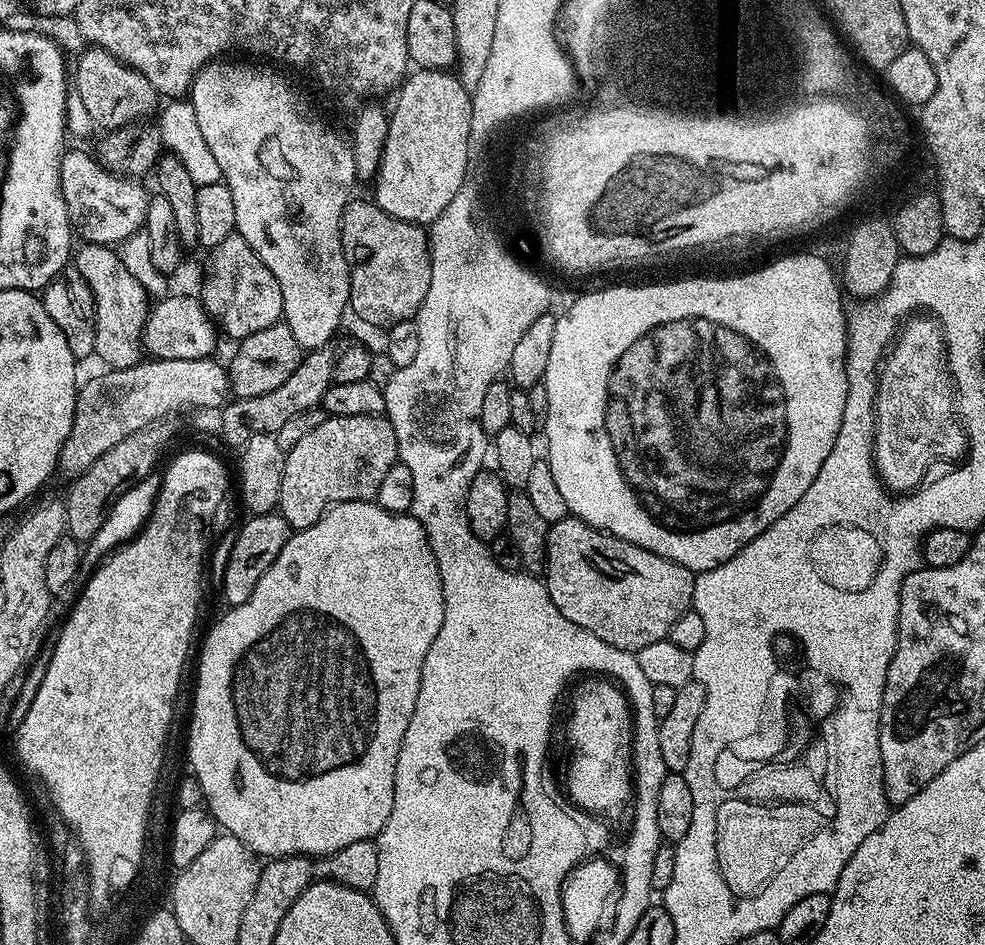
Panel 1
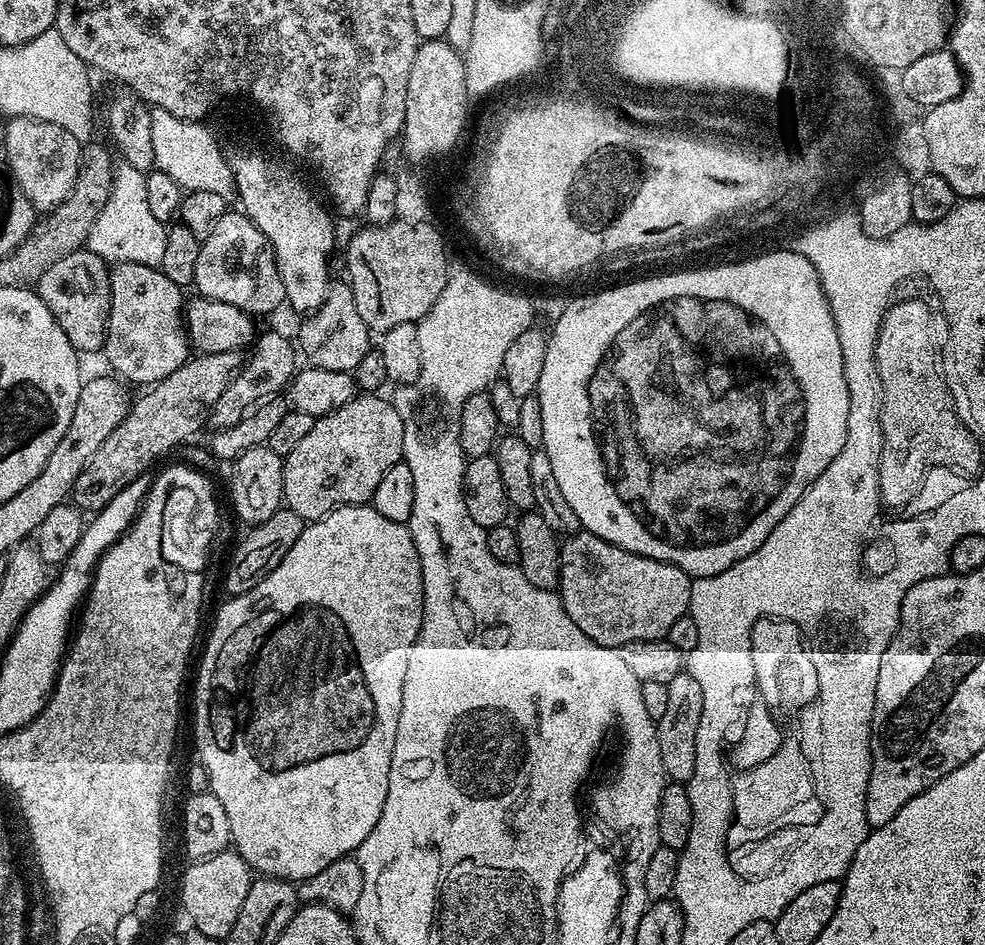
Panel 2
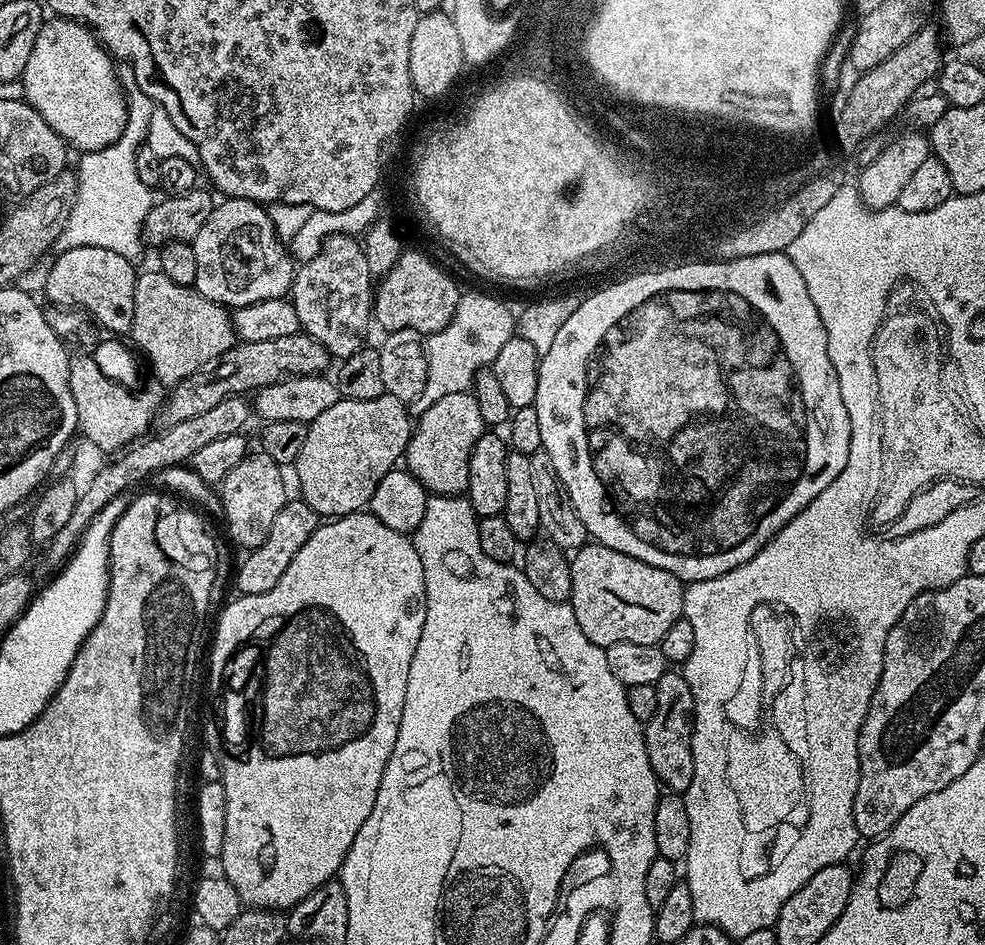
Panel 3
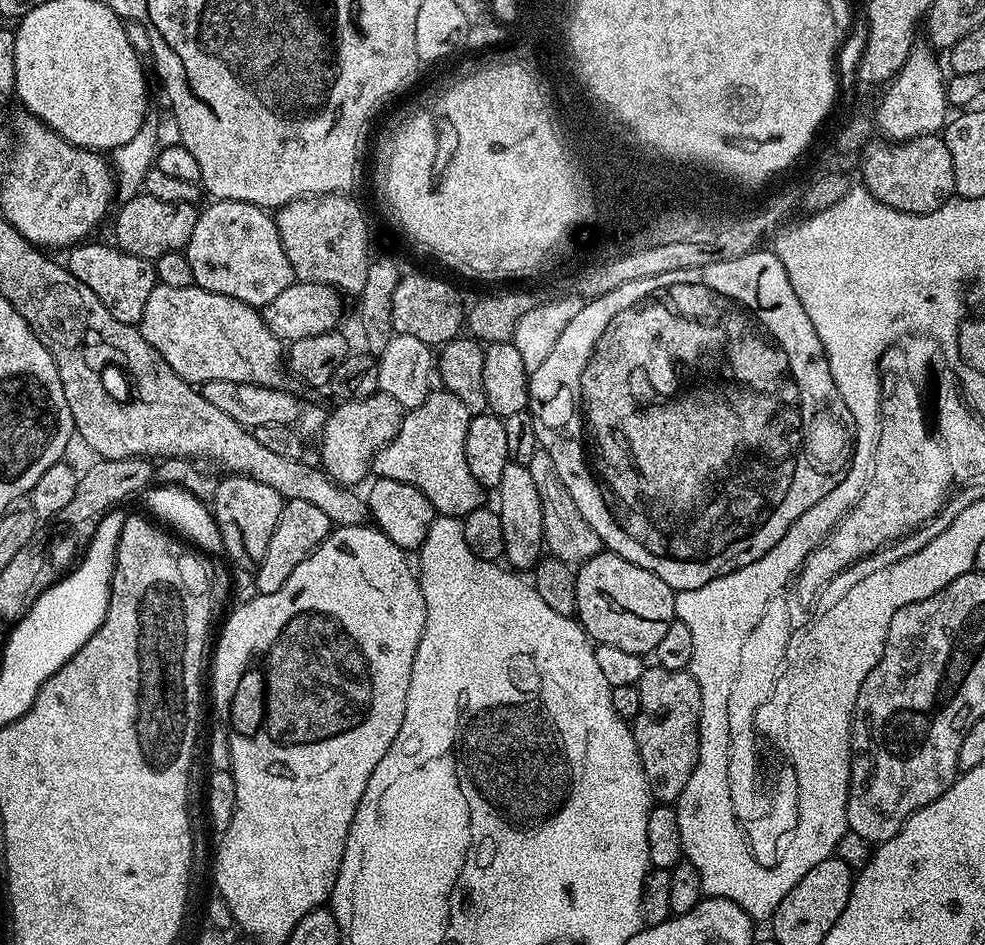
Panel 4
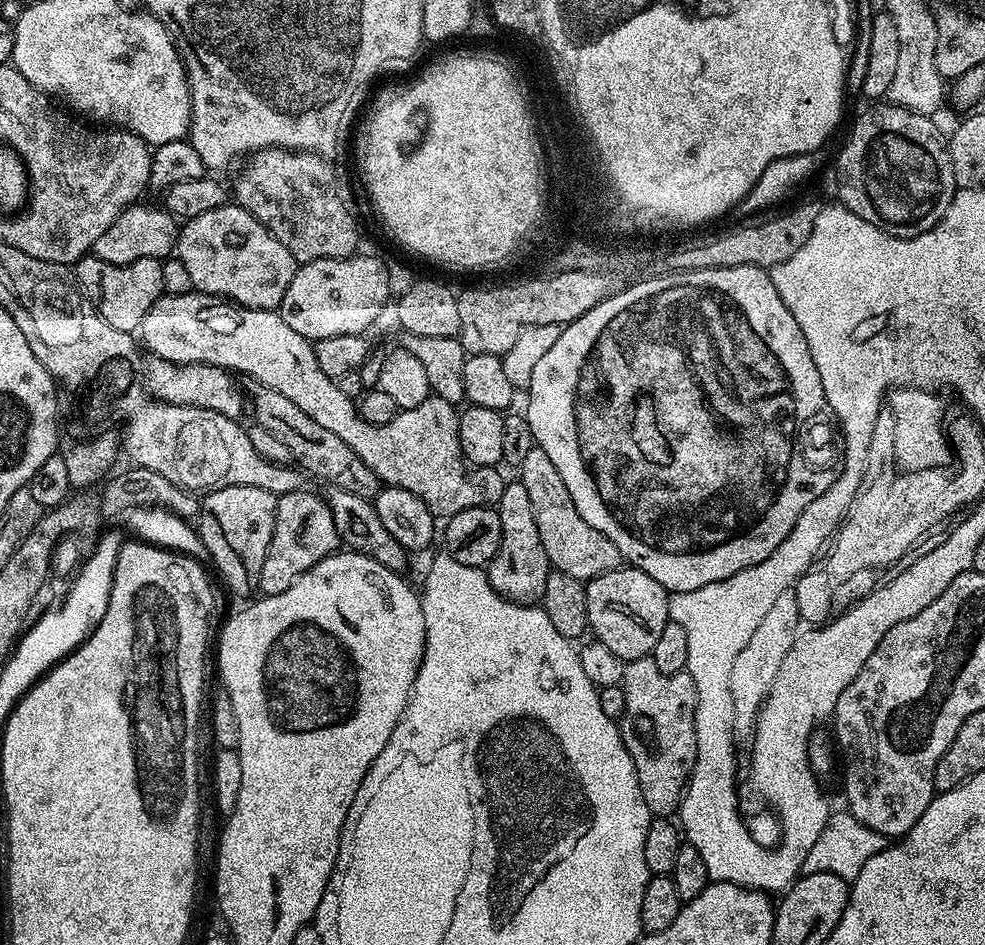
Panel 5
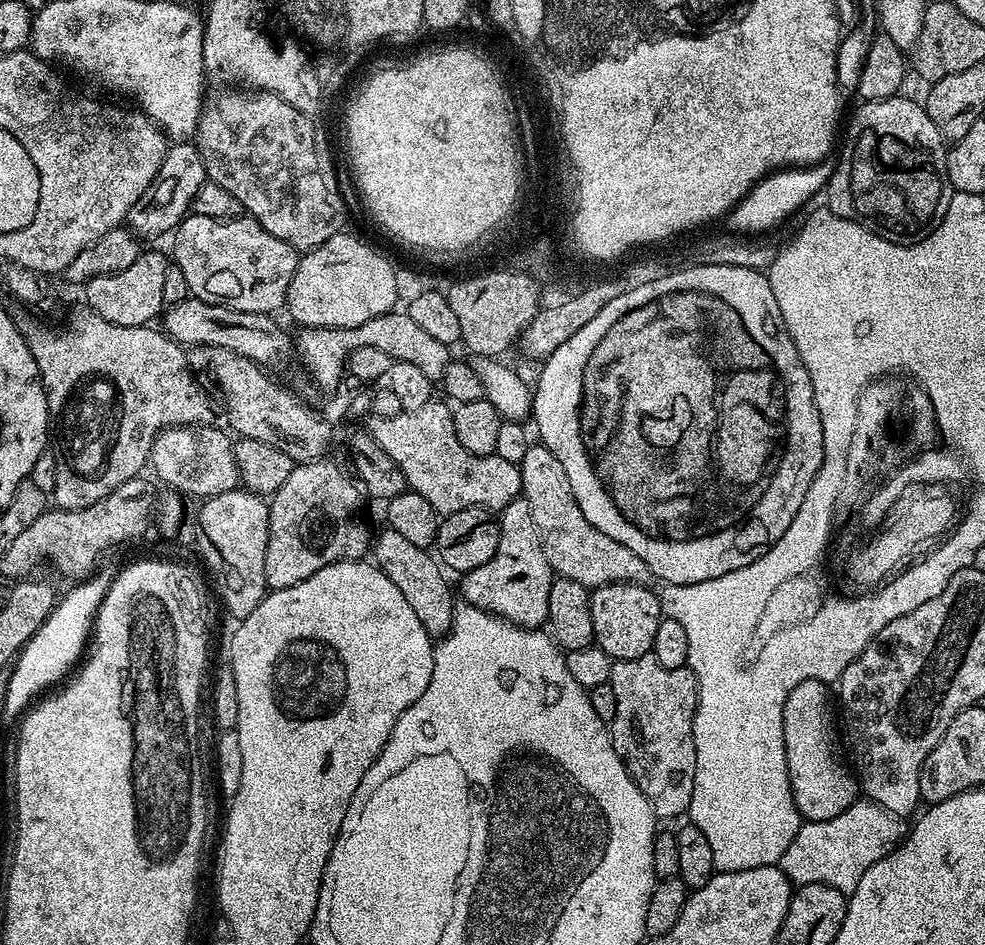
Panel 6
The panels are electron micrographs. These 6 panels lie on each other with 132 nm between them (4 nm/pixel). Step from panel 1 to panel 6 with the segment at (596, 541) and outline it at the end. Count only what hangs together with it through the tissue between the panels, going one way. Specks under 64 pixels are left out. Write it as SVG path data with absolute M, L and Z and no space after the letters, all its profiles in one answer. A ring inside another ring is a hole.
M607 584L592 592L594 644L613 662L649 655L662 619L660 598L643 584Z

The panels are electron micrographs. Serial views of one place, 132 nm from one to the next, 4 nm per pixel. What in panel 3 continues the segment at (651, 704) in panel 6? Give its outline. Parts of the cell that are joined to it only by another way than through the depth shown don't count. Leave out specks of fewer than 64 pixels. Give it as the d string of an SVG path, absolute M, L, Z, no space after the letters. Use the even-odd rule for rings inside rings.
M679 671L664 672L655 685L658 706L654 709L654 718L650 718L650 722L644 725L646 754L650 754L650 766L661 785L669 793L682 794L694 778L694 758L692 757L694 698L686 678Z

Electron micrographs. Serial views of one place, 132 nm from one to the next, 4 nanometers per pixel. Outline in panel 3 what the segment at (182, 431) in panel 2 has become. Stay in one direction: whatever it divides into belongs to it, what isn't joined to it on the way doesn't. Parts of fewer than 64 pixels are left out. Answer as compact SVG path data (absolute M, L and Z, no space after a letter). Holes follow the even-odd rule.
M302 330L286 334L286 338L269 338L266 342L237 342L215 361L214 367L212 364L202 366L185 380L171 385L158 413L159 423L161 420L161 425L171 426L198 418L198 414L206 414L206 410L218 406L225 396L252 394L290 376L319 376L329 371L328 363L330 357L326 346Z

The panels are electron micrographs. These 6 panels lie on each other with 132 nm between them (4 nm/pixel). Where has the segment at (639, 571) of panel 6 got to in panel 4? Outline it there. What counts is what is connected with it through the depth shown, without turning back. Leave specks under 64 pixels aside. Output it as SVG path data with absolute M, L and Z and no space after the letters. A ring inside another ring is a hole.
M538 450L528 463L534 483L538 485L538 498L542 498L542 530L544 531L544 547L551 555L562 562L573 566L586 563L602 551L598 534L594 534L594 526L582 518L582 510L570 498L570 490L566 490L566 482L558 478L558 469L554 467L554 458L543 450Z

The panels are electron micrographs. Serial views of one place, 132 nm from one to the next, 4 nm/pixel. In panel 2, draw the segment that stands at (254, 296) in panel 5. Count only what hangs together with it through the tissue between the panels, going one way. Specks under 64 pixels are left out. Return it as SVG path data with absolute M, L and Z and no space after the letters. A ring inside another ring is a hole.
M224 211L214 230L210 230L207 238L200 241L194 288L207 300L230 302L230 306L238 306L238 310L261 318L267 312L274 311L280 303L285 303L284 279L266 234L262 234L262 230L258 230L258 226L254 226L243 211L235 211Z

